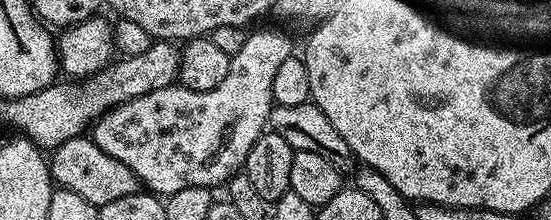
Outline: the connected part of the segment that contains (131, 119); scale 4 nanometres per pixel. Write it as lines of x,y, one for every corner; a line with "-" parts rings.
263,28
255,33
252,31
245,46
241,46
238,54
231,57
229,74
225,74
225,78
213,90
195,92
192,88
172,86
119,104
95,121
95,144
117,162
123,162
144,189
160,197
172,196
177,190
186,188
218,189
218,184
219,187
226,185
246,165
253,142
257,142
257,138
268,127
273,107
273,77
281,67
281,62
292,55
291,40
285,33
274,32
271,28

